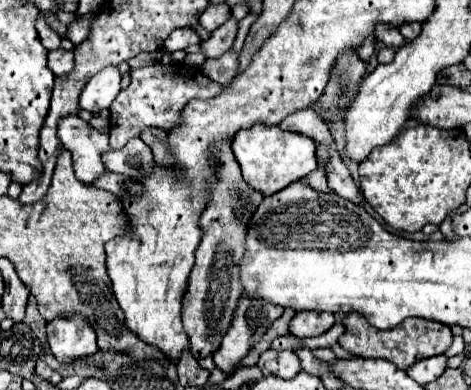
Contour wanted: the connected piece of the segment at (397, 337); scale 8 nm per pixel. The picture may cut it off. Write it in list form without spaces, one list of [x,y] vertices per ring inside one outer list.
[[[348,312],[344,318],[344,328],[346,328],[346,332],[338,338],[338,344],[344,350],[348,350],[350,354],[360,356],[360,358],[390,360],[402,370],[406,370],[408,366],[412,366],[418,360],[444,354],[448,350],[448,346],[452,344],[450,328],[440,322],[434,322],[434,320],[426,320],[426,318],[408,318],[392,330],[378,330],[362,314]]]

